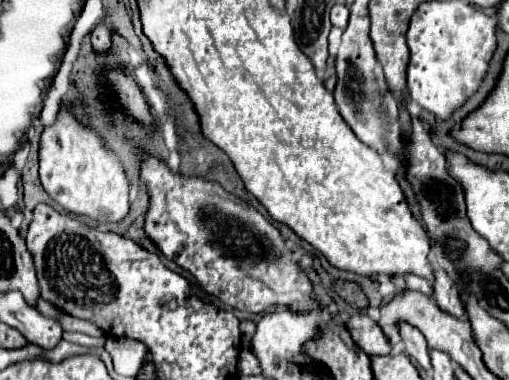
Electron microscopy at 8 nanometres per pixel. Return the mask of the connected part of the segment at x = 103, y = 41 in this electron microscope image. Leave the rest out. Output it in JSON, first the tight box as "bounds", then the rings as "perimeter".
{"bounds":[92,20,112,54],"perimeter":[[[100,20],[100,24],[94,28],[92,46],[96,54],[106,54],[112,48],[112,30],[108,28],[106,20]]]}

